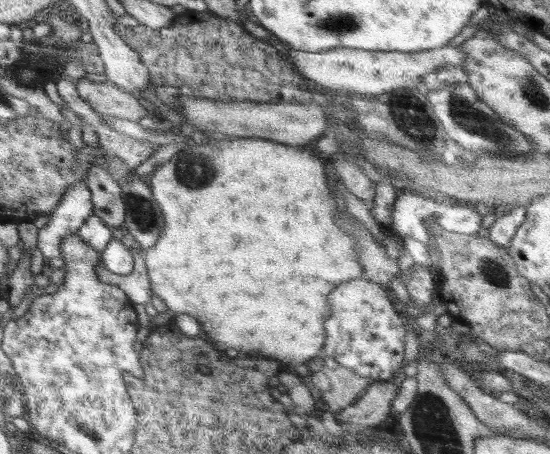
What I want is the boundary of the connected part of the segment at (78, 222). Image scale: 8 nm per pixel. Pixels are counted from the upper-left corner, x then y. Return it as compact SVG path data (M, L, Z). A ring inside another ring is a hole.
M84 178L70 185L59 206L50 213L50 222L38 230L37 247L40 248L45 260L60 257L62 238L68 233L77 232L90 215L92 215L92 191Z

